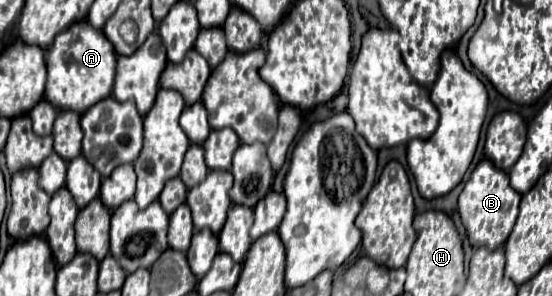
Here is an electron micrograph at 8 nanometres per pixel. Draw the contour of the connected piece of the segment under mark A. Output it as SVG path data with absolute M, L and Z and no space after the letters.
M78 21L70 25L70 29L58 33L54 45L50 45L50 49L46 51L46 99L56 109L72 109L76 113L84 113L86 109L90 109L90 105L112 93L116 59L118 55L114 51L114 45L110 45L100 29L94 29L88 21Z

